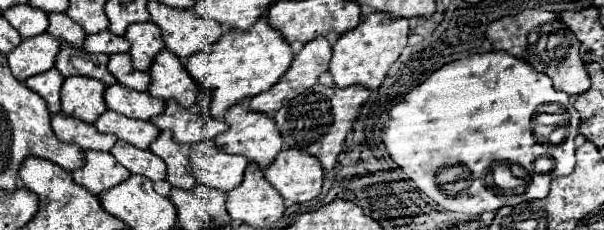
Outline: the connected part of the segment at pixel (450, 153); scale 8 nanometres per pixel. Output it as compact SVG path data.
M488 52L482 56L474 56L470 60L452 62L436 70L428 76L426 82L418 84L414 90L410 90L402 102L398 102L390 110L388 124L384 128L382 142L390 154L390 158L396 162L398 168L404 170L406 178L410 178L420 192L424 192L430 200L434 200L440 208L446 206L446 210L466 210L466 198L462 198L462 192L458 196L448 196L438 190L434 184L434 176L438 170L462 164L470 170L470 174L482 174L482 166L490 166L498 154L518 154L514 162L530 162L534 154L550 154L554 158L554 168L548 174L538 174L534 182L530 182L530 190L522 194L522 198L544 198L548 196L550 182L556 176L568 176L574 170L574 140L566 140L560 144L542 144L536 140L532 132L532 120L536 114L536 108L540 104L552 104L558 102L560 106L570 106L570 96L556 92L552 88L552 82L546 74L536 72L534 68L526 66L526 62L506 54L506 52Z

